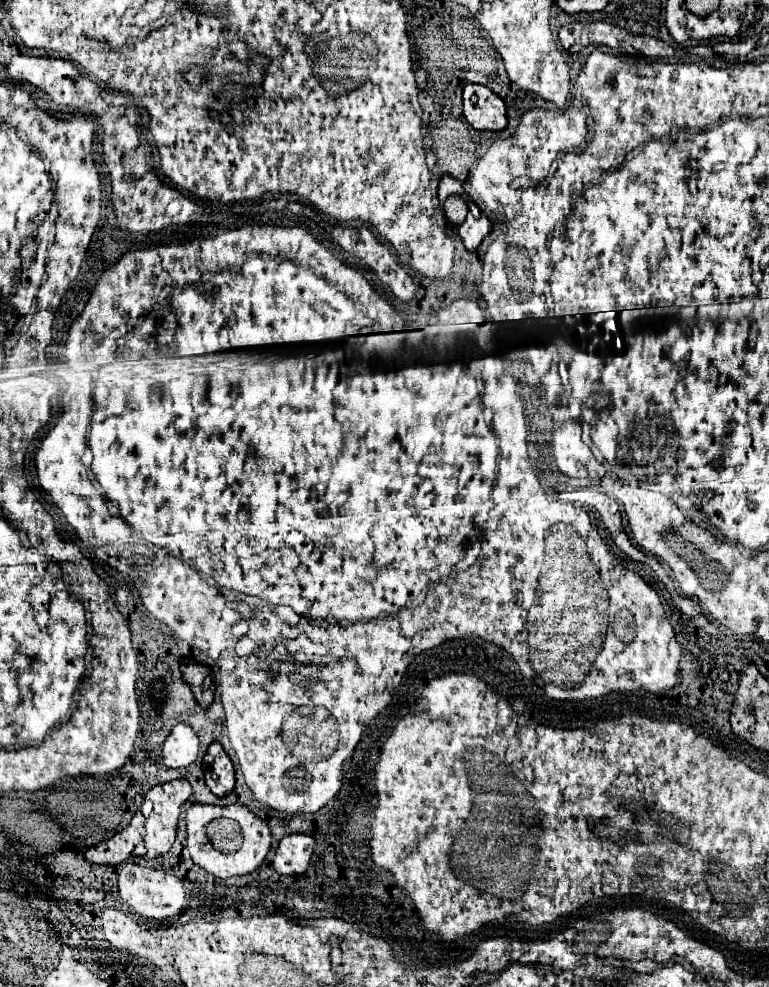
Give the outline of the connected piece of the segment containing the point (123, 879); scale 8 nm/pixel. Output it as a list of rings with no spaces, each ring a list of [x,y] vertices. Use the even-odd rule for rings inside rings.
[[[132,859],[122,862],[115,868],[117,868],[117,876],[119,868],[117,884],[119,884],[119,894],[121,894],[120,899],[122,901],[120,906],[131,906],[139,916],[169,918],[169,916],[177,914],[181,910],[181,906],[185,904],[185,888],[173,872],[155,870],[155,868],[149,868],[143,864],[135,864]]]

